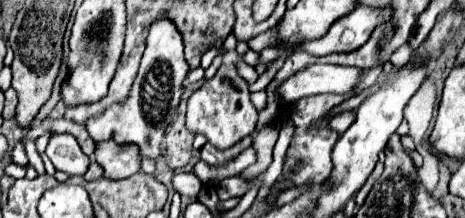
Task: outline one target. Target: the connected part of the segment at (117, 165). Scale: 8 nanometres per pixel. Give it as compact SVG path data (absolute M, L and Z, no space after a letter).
M104 141L96 145L94 151L96 163L102 167L102 177L110 181L126 179L140 171L140 155L136 155L134 147L116 147L112 141Z

